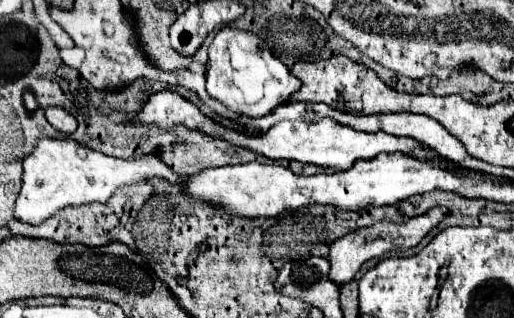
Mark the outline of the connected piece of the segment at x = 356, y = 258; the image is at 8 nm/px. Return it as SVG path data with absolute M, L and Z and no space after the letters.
M431 208L427 214L421 214L421 216L415 216L403 224L391 224L391 222L377 222L375 226L369 226L369 228L359 228L339 240L335 240L331 244L331 250L329 250L329 264L331 264L331 270L329 270L329 278L331 282L335 284L345 284L349 282L357 270L369 260L369 258L377 258L385 252L391 252L391 250L407 250L411 246L417 246L423 236L435 228L441 220L445 218L443 210L439 208Z

